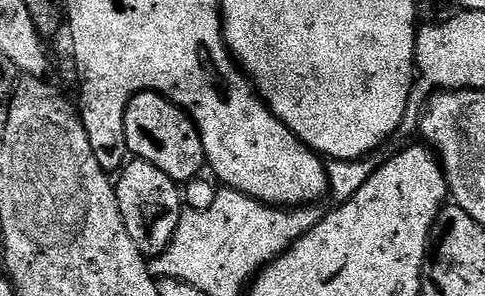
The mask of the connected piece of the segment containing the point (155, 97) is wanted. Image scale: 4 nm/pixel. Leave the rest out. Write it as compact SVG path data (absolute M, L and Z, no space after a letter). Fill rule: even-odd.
M144 90L130 101L122 118L122 137L125 149L129 153L131 150L135 159L160 168L160 172L179 184L199 177L207 165L206 149L194 121L181 106L156 90Z

